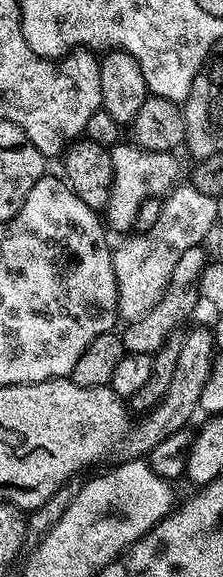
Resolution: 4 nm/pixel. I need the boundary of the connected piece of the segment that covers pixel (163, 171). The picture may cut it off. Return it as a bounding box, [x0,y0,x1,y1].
[104,142,179,234]

